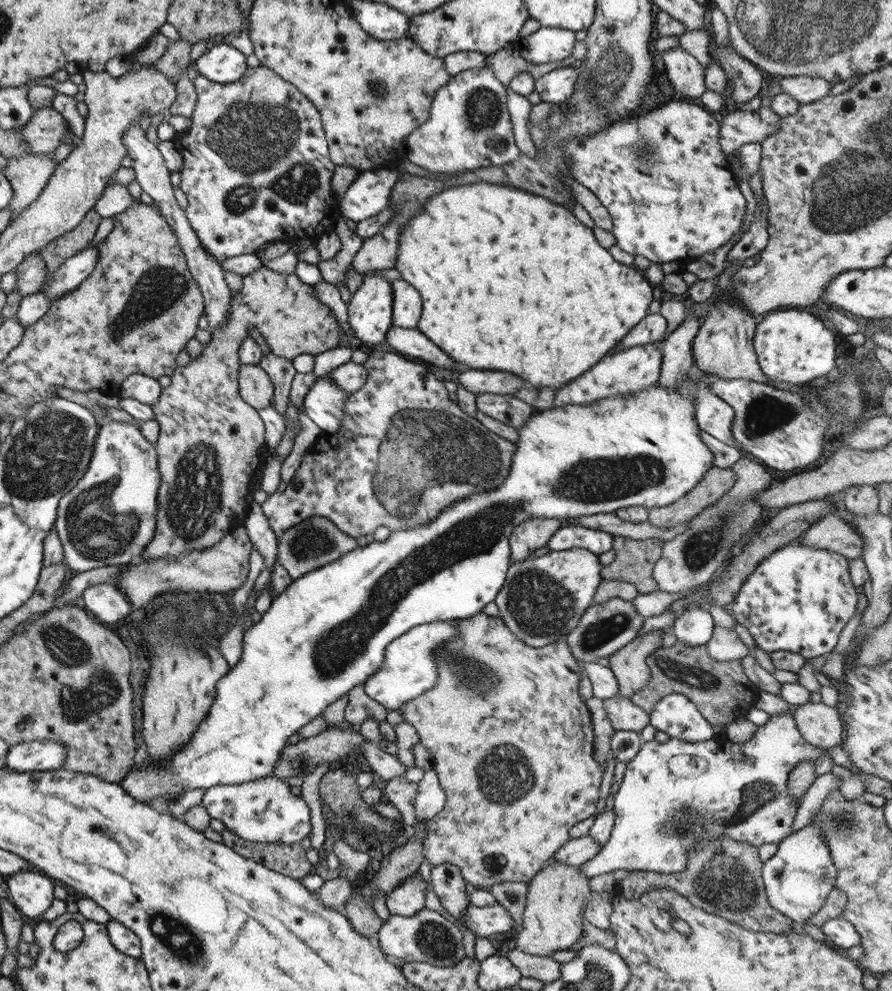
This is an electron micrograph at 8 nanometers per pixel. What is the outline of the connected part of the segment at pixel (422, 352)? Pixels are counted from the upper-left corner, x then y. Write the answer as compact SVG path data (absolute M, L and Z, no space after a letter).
M392 325L387 332L384 347L403 356L421 358L424 362L459 372L462 365L437 347L425 334L417 328L400 328Z

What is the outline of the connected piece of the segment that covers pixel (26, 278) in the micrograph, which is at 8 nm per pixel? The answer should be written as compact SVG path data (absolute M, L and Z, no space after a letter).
M40 252L32 253L15 268L15 289L23 297L40 292L45 280L45 272L46 263L42 261Z

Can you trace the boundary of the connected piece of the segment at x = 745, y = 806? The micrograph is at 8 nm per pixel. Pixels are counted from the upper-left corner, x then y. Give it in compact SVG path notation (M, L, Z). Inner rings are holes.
M791 705L789 710L785 714L770 714L770 719L761 726L757 726L756 732L753 734L752 741L744 742L744 744L734 744L731 741L724 742L724 744L717 743L716 740L710 739L702 742L692 743L676 738L671 738L664 743L658 743L656 740L651 742L644 742L641 749L637 752L637 755L626 763L626 769L622 782L618 788L618 792L614 795L614 808L615 818L614 828L611 830L611 835L606 844L600 849L600 852L592 857L592 860L588 860L580 866L582 872L589 878L589 880L604 874L604 872L613 872L615 870L643 870L658 873L676 873L682 872L687 865L688 853L701 842L707 842L707 840L716 840L721 836L727 836L732 840L738 842L747 842L752 846L762 846L763 844L772 844L773 842L780 842L783 838L786 838L792 832L792 825L794 824L794 818L796 816L799 803L795 803L788 788L788 779L791 770L798 764L805 760L816 760L819 754L823 751L821 748L816 748L807 744L804 741L803 736L797 729L795 720L793 719L793 712L797 709L796 705ZM682 834L692 835L692 842L683 841L680 839Z

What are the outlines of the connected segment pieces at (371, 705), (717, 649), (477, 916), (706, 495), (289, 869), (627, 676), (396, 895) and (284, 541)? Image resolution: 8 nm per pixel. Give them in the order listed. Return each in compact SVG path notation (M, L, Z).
M362 683L352 689L351 698L341 712L341 718L345 724L358 727L368 717L374 717L376 722L385 720L386 714L386 708L369 697L365 692L365 683Z
M715 626L711 639L705 645L708 654L717 661L733 661L749 654L746 644L731 628Z
M469 903L462 924L476 937L489 937L491 934L507 933L516 930L513 918L509 916L507 908L502 904L478 907Z
M713 467L704 474L704 478L696 484L696 488L692 488L692 491L684 494L680 500L676 500L676 503L651 508L647 524L666 530L682 522L690 522L699 516L702 510L724 497L734 484L736 476L732 470Z
M226 827L221 835L223 843L240 856L254 859L258 864L284 876L298 880L302 876L308 876L315 869L306 858L306 851L300 842L292 844L252 842L244 840Z
M658 629L643 637L636 637L608 658L619 684L619 696L631 698L648 684L651 670L648 668L647 658L662 646L660 634L663 632Z
M416 872L386 895L385 903L392 915L412 916L426 904L428 883Z
M312 516L293 528L286 529L277 537L277 558L291 578L297 580L307 572L312 572L338 560L356 547L358 547L356 538L341 532L328 518Z

